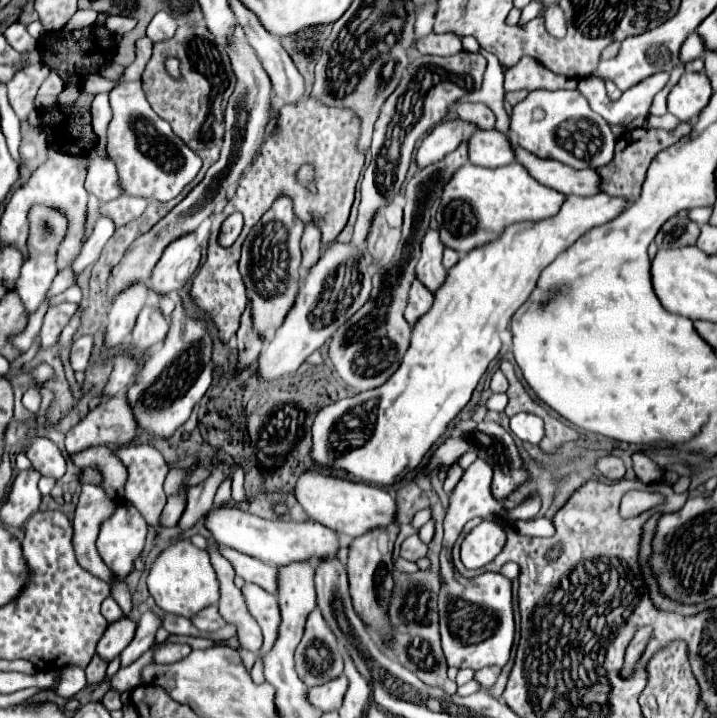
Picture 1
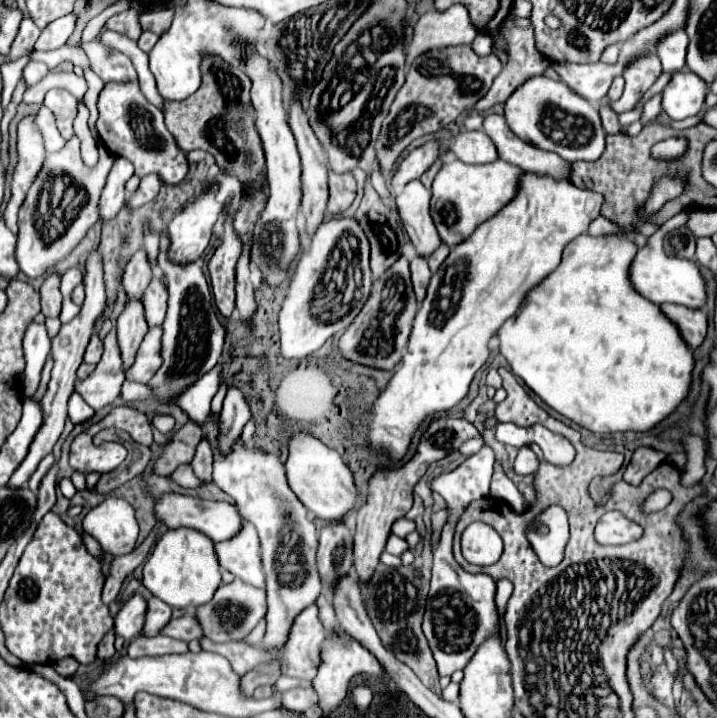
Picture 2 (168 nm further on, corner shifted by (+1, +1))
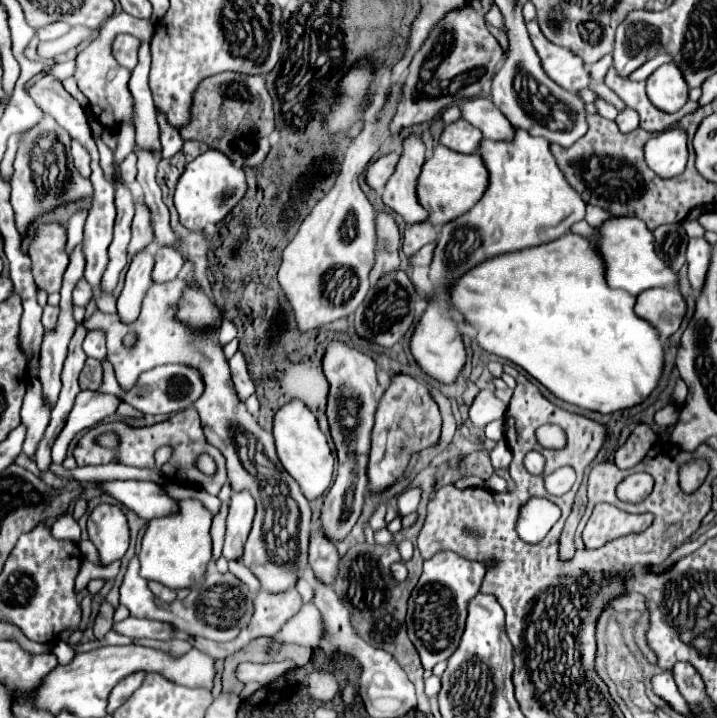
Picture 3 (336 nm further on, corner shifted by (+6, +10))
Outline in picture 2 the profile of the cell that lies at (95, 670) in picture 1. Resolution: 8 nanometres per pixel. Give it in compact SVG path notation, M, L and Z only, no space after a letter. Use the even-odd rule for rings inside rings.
M107 633L101 643L99 643L99 651L97 651L97 657L101 661L109 661L113 655L115 655L115 649L113 649L113 639L115 639L115 633Z

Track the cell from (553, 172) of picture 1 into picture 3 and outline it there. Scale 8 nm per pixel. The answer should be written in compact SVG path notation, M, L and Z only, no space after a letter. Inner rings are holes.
M472 98L460 104L462 118L476 126L484 138L490 140L510 140L512 124L504 118L504 114L492 104L488 98Z

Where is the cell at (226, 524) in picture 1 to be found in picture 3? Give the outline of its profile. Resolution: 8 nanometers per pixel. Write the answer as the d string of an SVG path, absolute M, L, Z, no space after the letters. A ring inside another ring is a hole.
M106 480L98 484L104 494L114 498L144 520L176 512L176 500L168 498L160 484L140 480Z

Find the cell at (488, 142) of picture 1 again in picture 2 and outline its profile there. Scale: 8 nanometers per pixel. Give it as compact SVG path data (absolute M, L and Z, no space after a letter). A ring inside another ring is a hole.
M485 131L459 133L451 151L463 163L493 163L495 159L499 159L497 147Z

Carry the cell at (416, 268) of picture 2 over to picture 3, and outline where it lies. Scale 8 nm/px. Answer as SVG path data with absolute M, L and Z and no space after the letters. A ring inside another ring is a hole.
M428 220L406 226L404 236L402 236L402 250L404 250L406 256L412 256L416 250L420 250L424 244L434 242L436 238L438 238L438 234Z

